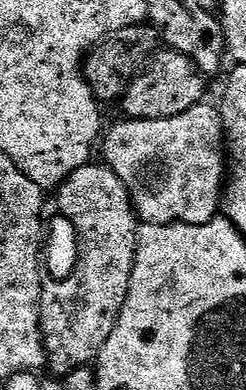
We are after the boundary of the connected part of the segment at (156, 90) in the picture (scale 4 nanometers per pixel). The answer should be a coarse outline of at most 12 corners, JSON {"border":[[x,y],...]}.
{"border":[[156,51],[121,97],[126,119],[168,120],[204,99],[179,52]]}

